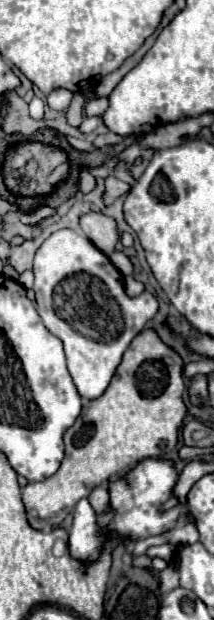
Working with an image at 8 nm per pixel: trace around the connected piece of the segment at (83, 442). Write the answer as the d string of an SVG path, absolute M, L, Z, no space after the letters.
M143 330L131 342L107 390L81 410L81 428L73 434L65 434L65 458L61 468L53 476L41 482L29 482L23 488L23 504L27 508L27 520L31 528L49 530L59 526L75 508L75 502L79 502L79 498L87 498L95 486L107 482L121 470L135 466L135 462L141 462L143 458L159 458L177 446L177 436L187 414L187 406L183 402L183 362L173 358L173 354L177 352L165 346L153 330Z

